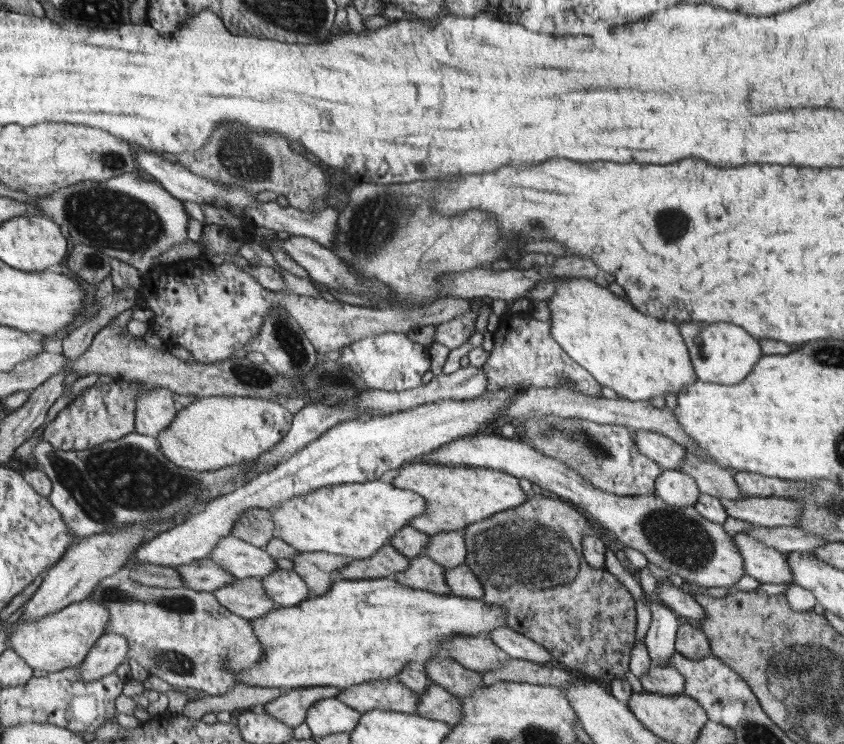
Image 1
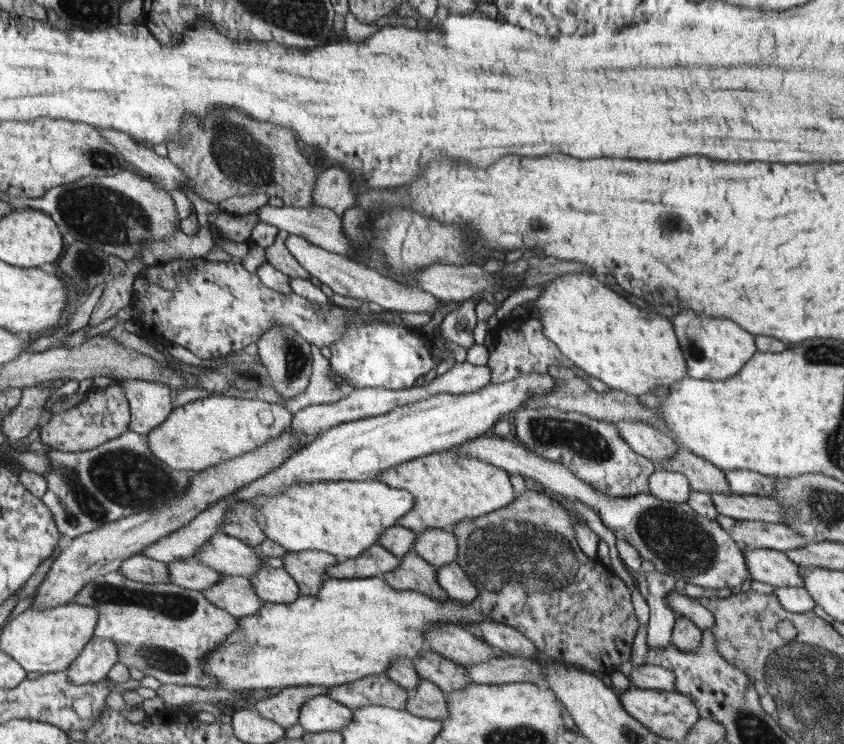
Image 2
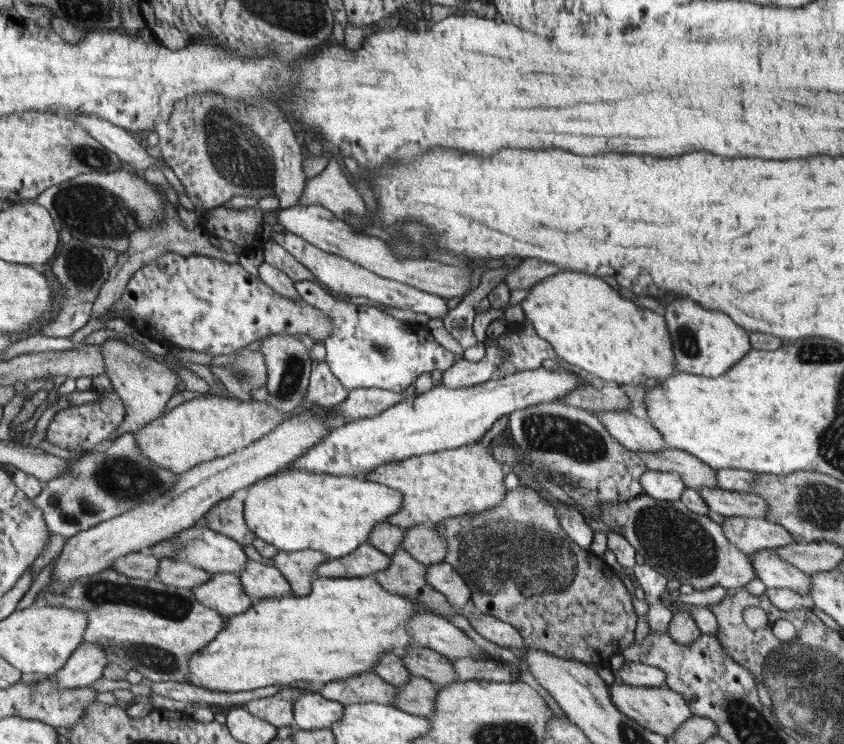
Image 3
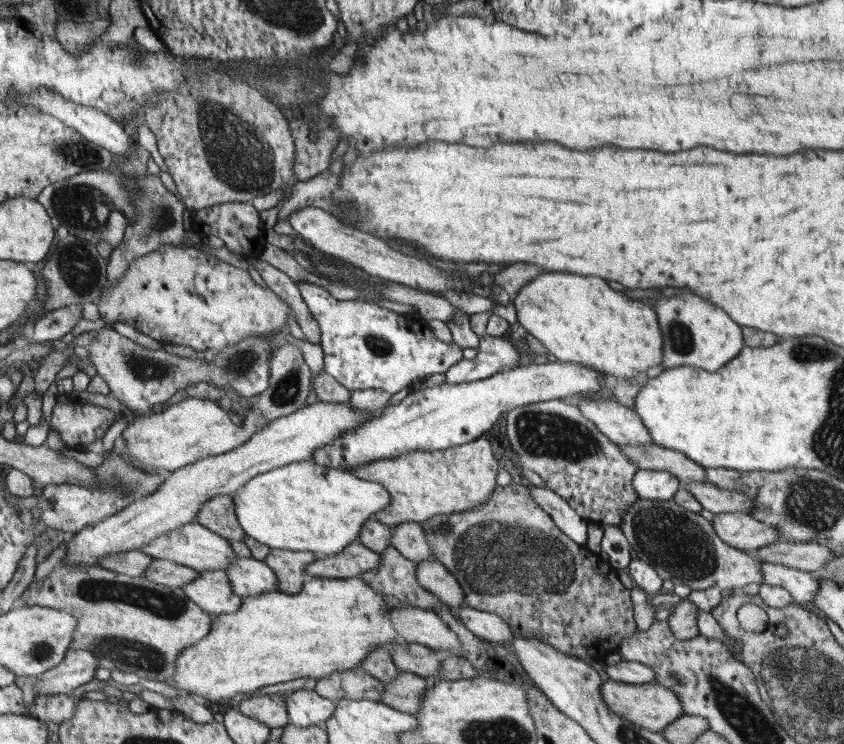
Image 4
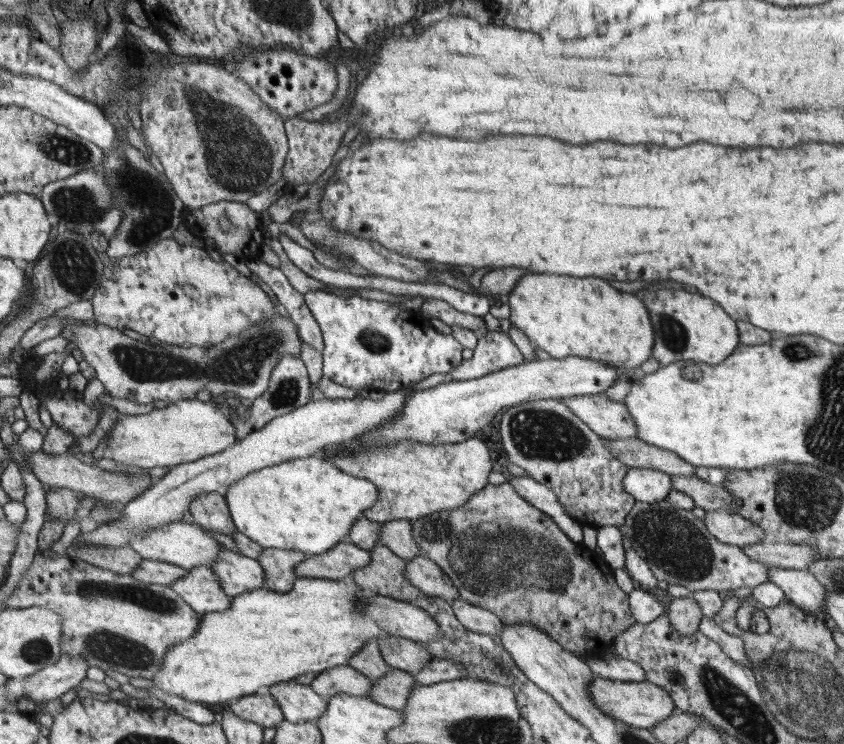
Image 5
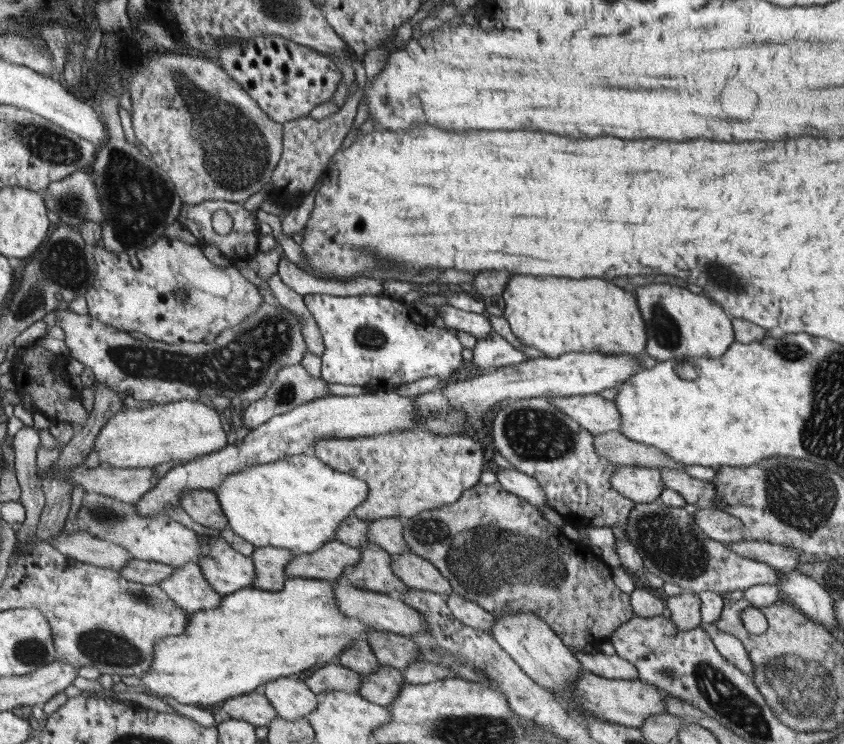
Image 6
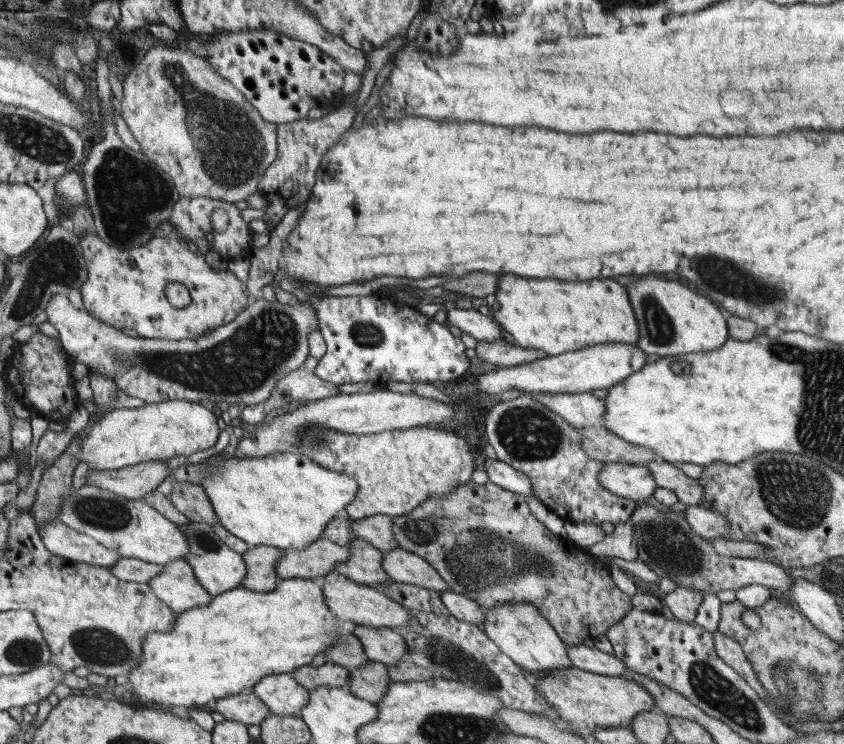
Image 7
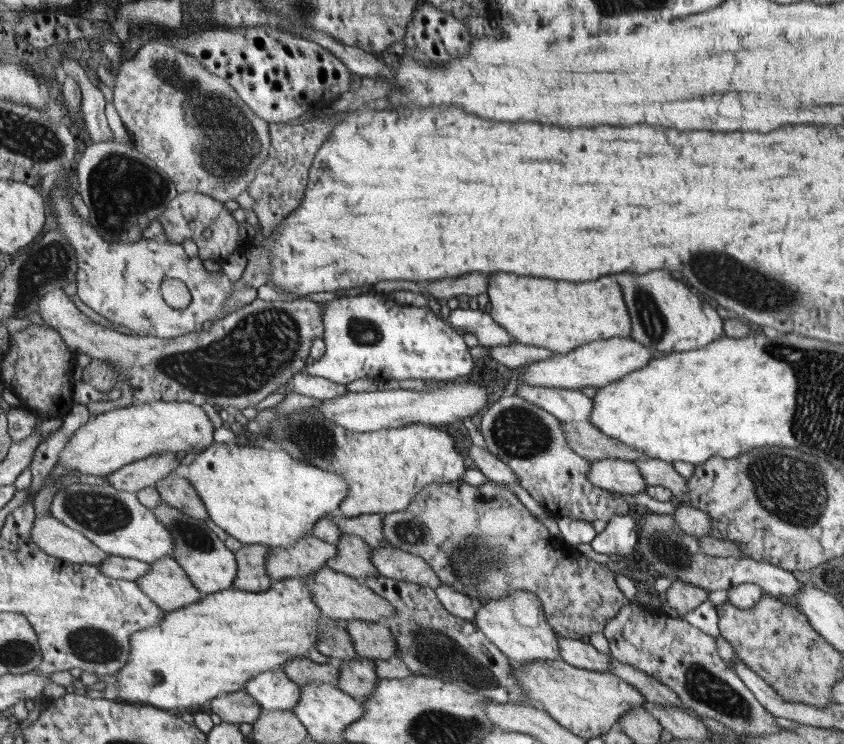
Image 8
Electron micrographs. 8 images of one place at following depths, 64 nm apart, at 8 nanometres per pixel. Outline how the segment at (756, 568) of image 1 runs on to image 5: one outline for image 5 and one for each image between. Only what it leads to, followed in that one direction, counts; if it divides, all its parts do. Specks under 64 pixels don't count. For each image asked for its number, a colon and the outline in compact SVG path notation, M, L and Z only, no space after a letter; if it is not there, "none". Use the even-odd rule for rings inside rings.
2: M771 548L745 550L745 566L749 570L749 580L771 584L773 588L803 588L803 578L799 576L799 566L787 558L785 552Z
3: M759 550L755 554L749 554L749 560L753 566L755 578L759 578L767 586L767 590L789 588L799 596L809 596L811 576L807 576L787 560L781 560L775 550Z
4: M759 562L759 568L761 568L763 584L781 586L785 592L789 592L793 604L809 608L811 602L815 600L815 594L819 590L819 582L815 574L773 562Z
5: M769 568L767 582L773 582L779 586L779 590L785 594L785 602L791 602L801 612L825 612L825 588L819 584L819 580L807 572L807 570L787 570L787 568Z

